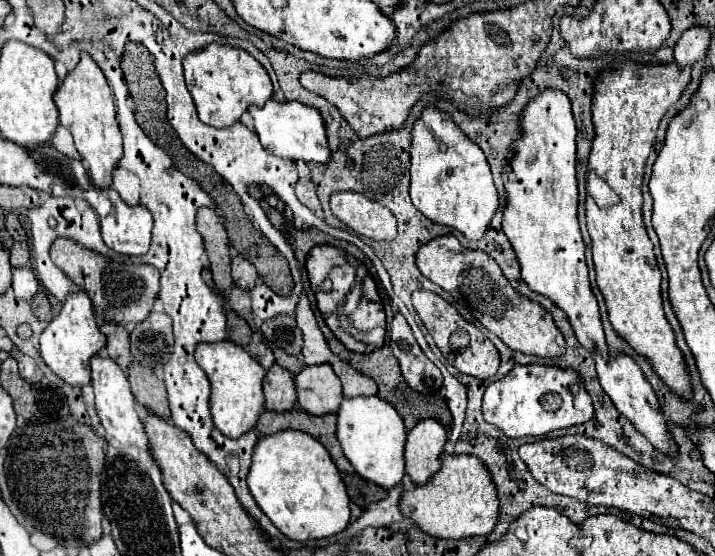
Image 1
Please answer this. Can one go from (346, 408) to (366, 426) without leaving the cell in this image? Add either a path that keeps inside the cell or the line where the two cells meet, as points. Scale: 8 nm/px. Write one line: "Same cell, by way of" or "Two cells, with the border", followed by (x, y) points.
Same cell, by way of (356, 417)

